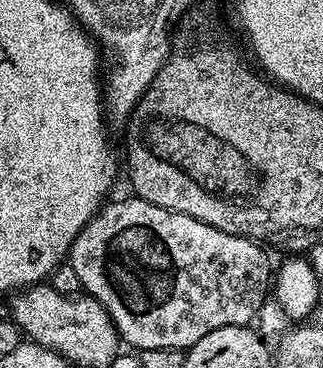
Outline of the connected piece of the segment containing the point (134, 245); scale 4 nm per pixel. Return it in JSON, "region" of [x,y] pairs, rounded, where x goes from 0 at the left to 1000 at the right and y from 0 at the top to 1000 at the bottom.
{"region":[[[421,535],[396,538],[375,541],[365,552],[328,549],[303,571],[300,582],[282,590],[282,601],[269,601],[269,611],[251,625],[245,644],[232,644],[232,655],[214,668],[207,696],[207,712],[232,731],[260,799],[279,802],[294,818],[307,818],[307,829],[319,829],[331,840],[350,880],[362,886],[365,913],[384,929],[390,921],[406,940],[424,943],[412,948],[421,948],[427,957],[452,954],[455,948],[517,948],[520,943],[582,948],[604,938],[604,927],[616,927],[616,916],[641,916],[641,905],[653,905],[666,894],[752,889],[780,880],[805,859],[808,834],[839,802],[833,693],[808,674],[817,668],[805,658],[765,649],[752,639],[690,633],[604,590],[570,584],[551,573],[520,573],[492,557],[467,557],[440,541]]]}

